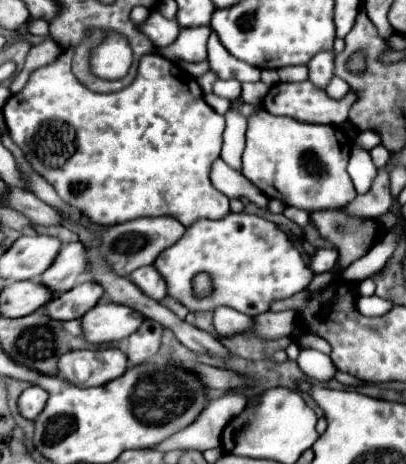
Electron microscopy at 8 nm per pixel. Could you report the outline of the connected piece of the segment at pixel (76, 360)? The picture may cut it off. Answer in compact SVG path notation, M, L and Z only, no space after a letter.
M75 350L57 362L57 376L85 386L101 386L119 378L127 370L127 360L121 350Z

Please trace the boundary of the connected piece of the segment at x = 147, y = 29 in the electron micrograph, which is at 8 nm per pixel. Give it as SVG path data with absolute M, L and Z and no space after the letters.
M151 12L149 20L141 26L141 32L149 36L149 40L159 48L171 44L179 34L177 20L165 20L159 12Z

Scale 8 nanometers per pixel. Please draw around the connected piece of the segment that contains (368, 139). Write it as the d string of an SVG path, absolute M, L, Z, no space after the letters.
M373 130L359 132L359 134L355 136L355 140L353 140L353 144L355 144L355 146L359 146L359 148L363 148L363 150L375 148L379 142L381 142L381 140L379 140L379 134L377 134L377 132L373 132Z

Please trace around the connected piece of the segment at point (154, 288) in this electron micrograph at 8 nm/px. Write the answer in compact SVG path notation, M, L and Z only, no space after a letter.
M141 266L137 268L137 272L131 272L131 280L151 298L155 300L163 300L167 296L167 284L165 280L159 276L155 266Z

